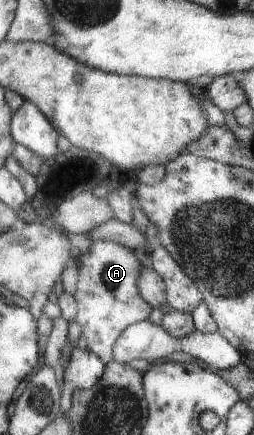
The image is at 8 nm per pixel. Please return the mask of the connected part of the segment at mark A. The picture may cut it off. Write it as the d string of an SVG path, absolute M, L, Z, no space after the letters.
M106 240L95 241L75 261L79 271L74 299L77 301L75 320L86 337L87 349L95 353L105 364L113 359L112 346L128 325L146 321L153 307L140 295L137 281L142 264L136 252L128 246Z

